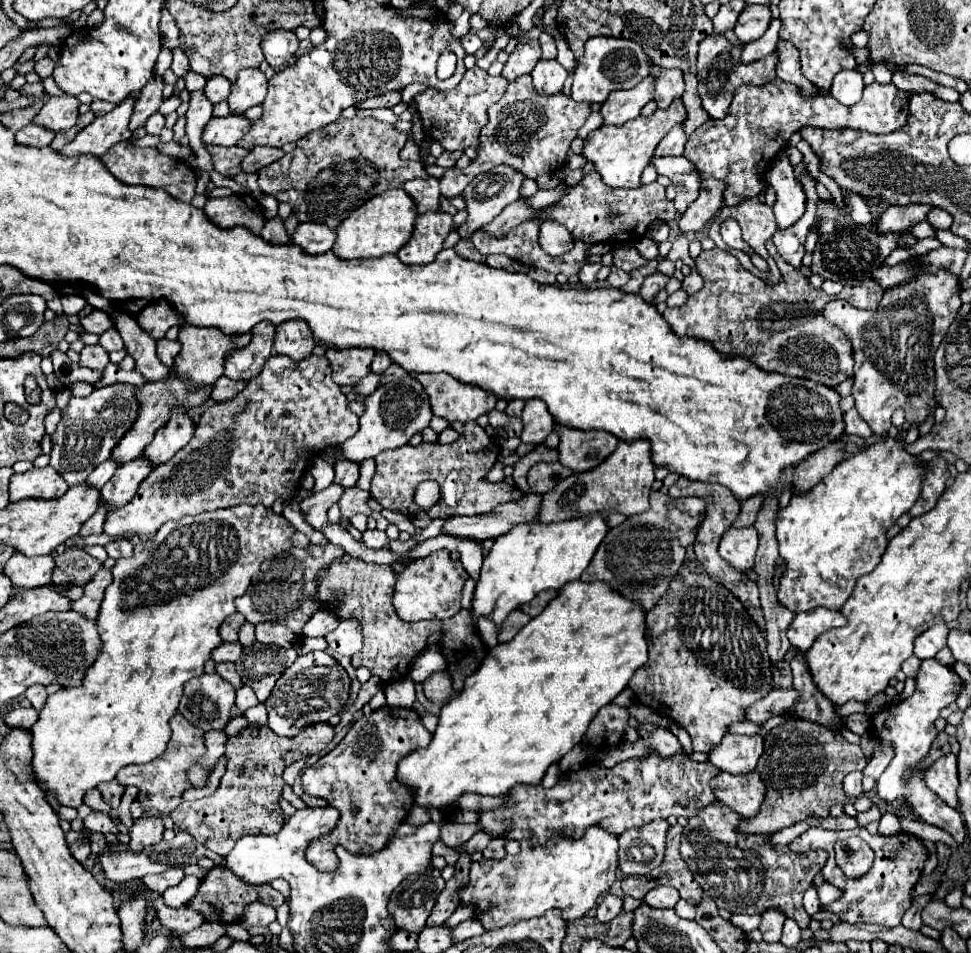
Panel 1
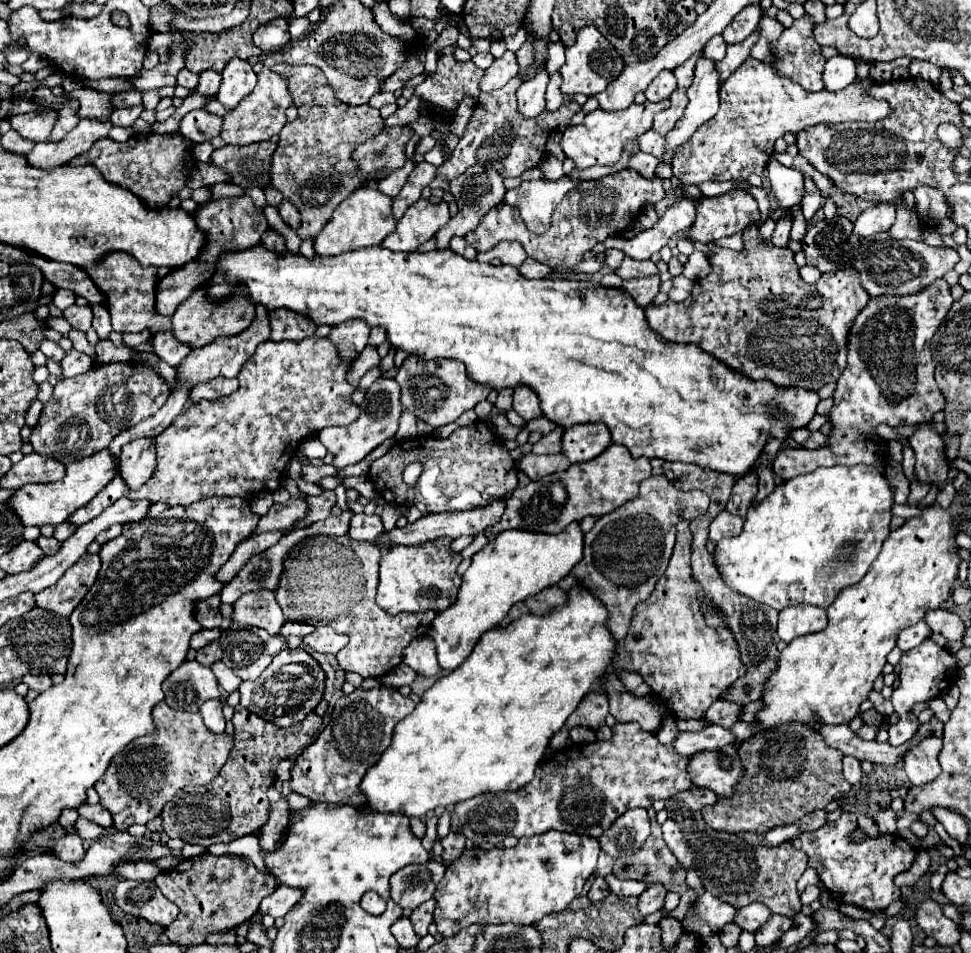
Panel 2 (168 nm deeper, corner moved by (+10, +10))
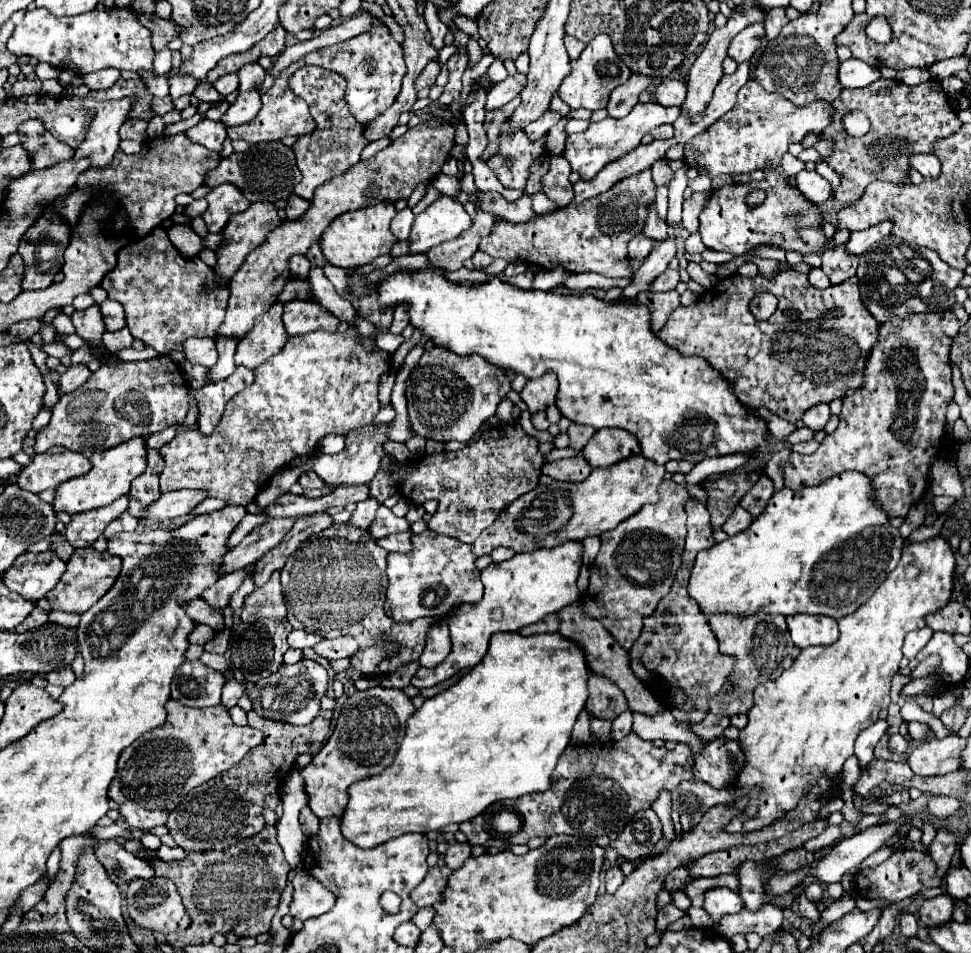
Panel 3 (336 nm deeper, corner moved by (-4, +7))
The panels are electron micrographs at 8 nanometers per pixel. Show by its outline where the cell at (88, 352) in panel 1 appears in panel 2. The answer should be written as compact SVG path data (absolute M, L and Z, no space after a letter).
M71 349L65 353L65 359L61 361L61 369L63 369L63 377L75 377L81 375L85 371L89 371L93 367L93 359L77 349Z

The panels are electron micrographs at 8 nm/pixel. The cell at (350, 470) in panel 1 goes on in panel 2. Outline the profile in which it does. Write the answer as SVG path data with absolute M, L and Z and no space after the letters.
M303 465L303 471L301 471L301 479L307 481L307 483L319 483L321 479L329 477L329 475L337 475L337 467L331 467L331 465L321 465L321 467L313 467L313 465Z

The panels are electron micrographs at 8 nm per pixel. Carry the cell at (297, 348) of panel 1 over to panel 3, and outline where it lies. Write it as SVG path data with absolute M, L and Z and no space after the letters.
M291 300L285 304L283 324L289 336L299 336L315 330L335 332L339 320L327 308L311 300Z

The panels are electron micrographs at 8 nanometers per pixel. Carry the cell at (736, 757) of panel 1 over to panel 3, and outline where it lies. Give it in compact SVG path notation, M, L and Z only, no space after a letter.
M669 710L657 716L645 716L645 714L633 712L633 730L635 734L639 734L639 738L645 738L649 742L657 738L689 742L693 752L699 752L705 746L705 742L689 730L687 722L679 722L677 718L673 718Z

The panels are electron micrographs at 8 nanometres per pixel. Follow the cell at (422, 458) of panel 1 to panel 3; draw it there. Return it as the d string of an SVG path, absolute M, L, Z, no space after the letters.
M505 424L487 430L473 446L427 456L417 470L407 474L407 480L401 484L401 494L411 496L417 504L435 498L439 508L429 528L437 534L459 538L461 542L473 542L495 522L507 504L537 486L543 464L545 456L539 452L539 442L519 424Z

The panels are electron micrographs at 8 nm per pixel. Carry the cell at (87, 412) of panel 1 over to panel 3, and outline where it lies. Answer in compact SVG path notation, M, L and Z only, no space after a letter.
M161 356L153 360L143 360L143 362L119 362L113 358L105 358L101 368L93 372L91 378L81 388L59 398L59 402L51 412L49 424L43 430L39 430L35 436L33 452L41 454L51 446L65 446L69 450L91 456L93 452L113 448L133 436L149 436L173 424L179 424L187 416L187 410L189 410L187 380L183 378L181 368L171 358Z

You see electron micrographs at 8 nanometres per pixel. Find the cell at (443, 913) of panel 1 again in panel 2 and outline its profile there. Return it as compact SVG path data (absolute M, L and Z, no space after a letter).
M429 899L427 903L423 903L421 907L417 907L413 913L411 913L411 923L415 927L415 933L417 935L427 935L427 927L429 923L433 921L433 909L435 909L435 899Z

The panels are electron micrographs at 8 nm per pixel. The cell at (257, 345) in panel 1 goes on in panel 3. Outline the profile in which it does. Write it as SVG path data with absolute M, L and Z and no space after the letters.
M275 302L263 318L247 332L247 338L241 338L237 344L237 354L235 362L247 366L249 370L255 370L261 362L277 354L285 342L287 342L287 332L281 322L283 314L283 304Z

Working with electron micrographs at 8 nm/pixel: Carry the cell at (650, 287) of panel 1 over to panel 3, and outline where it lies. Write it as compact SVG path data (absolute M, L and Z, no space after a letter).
M675 290L671 292L641 292L639 304L645 304L651 314L651 330L653 334L659 334L659 330L665 326L671 310L675 310L679 302L679 294Z

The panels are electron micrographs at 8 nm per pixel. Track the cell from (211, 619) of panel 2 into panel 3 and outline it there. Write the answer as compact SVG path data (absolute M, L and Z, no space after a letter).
M197 598L197 600L187 602L187 604L185 604L185 610L187 610L187 616L189 616L193 622L207 624L207 626L211 626L213 630L223 630L221 610L211 608L203 598Z

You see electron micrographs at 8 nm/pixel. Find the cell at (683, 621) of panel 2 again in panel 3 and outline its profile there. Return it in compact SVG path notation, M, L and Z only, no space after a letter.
M691 496L685 504L685 512L689 516L687 518L687 530L689 532L687 532L685 550L681 556L683 564L677 570L677 578L675 578L671 592L659 602L655 614L645 618L643 632L641 632L639 640L633 644L629 656L639 656L639 660L645 664L647 670L655 672L657 676L661 676L669 684L681 686L687 692L687 696L691 698L691 702L695 704L695 710L707 712L709 710L707 708L709 698L721 690L723 682L731 674L735 658L723 656L719 652L717 638L715 638L713 630L709 628L705 614L701 612L699 604L687 596L689 574L691 574L697 552L705 550L707 546L713 546L715 540L713 540L713 526L709 522L709 512L707 512L707 506L703 502L699 502L697 498Z

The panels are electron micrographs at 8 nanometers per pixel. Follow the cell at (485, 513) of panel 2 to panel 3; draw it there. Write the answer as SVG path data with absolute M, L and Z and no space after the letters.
M403 532L403 534L391 534L387 538L379 538L375 540L379 546L383 546L387 552L401 552L407 554L411 550L411 532Z

